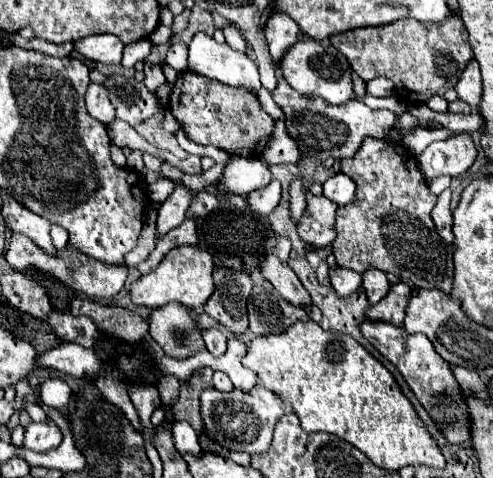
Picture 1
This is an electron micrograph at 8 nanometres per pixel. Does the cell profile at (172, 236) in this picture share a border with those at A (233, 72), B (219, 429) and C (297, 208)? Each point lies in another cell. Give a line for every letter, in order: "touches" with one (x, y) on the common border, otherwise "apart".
A: apart
B: apart
C: apart

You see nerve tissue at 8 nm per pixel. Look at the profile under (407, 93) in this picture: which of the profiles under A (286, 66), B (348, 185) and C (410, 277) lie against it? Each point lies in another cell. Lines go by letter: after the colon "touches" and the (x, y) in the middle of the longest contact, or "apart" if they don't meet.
A: touches (341, 54)
B: apart
C: apart

